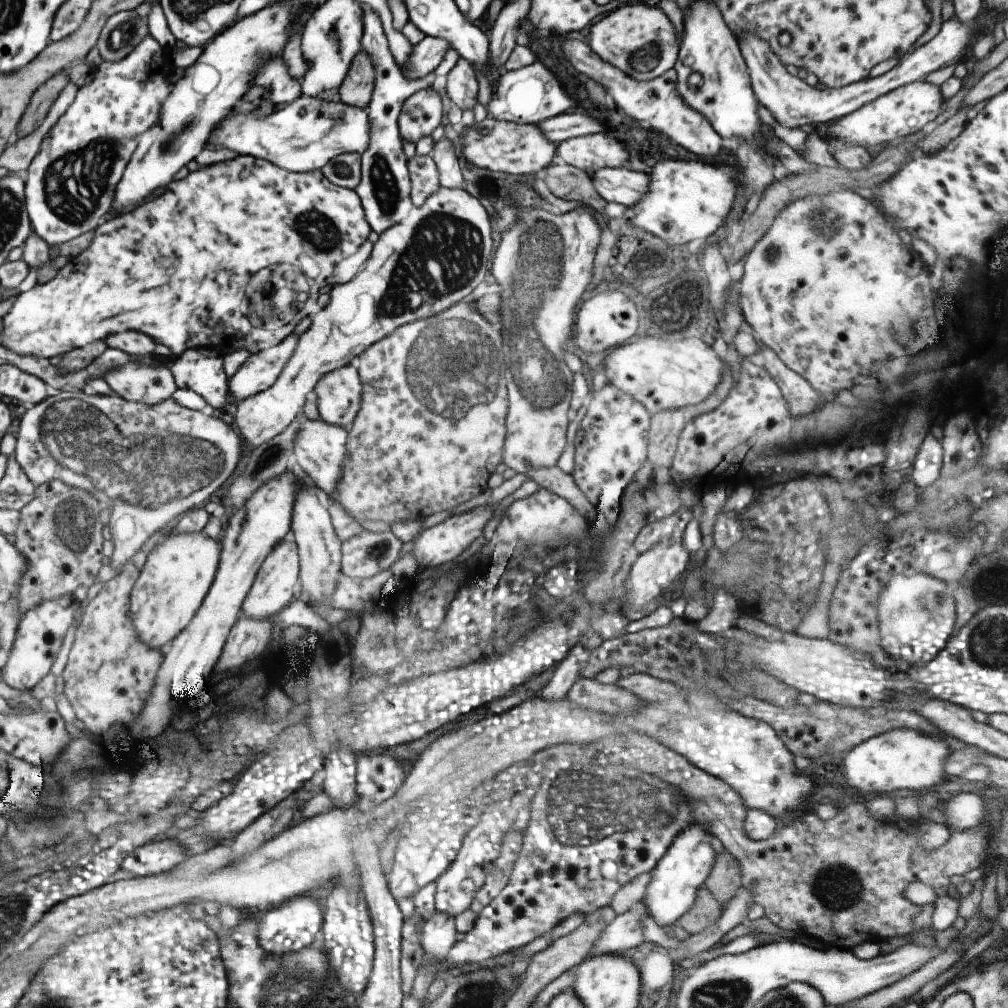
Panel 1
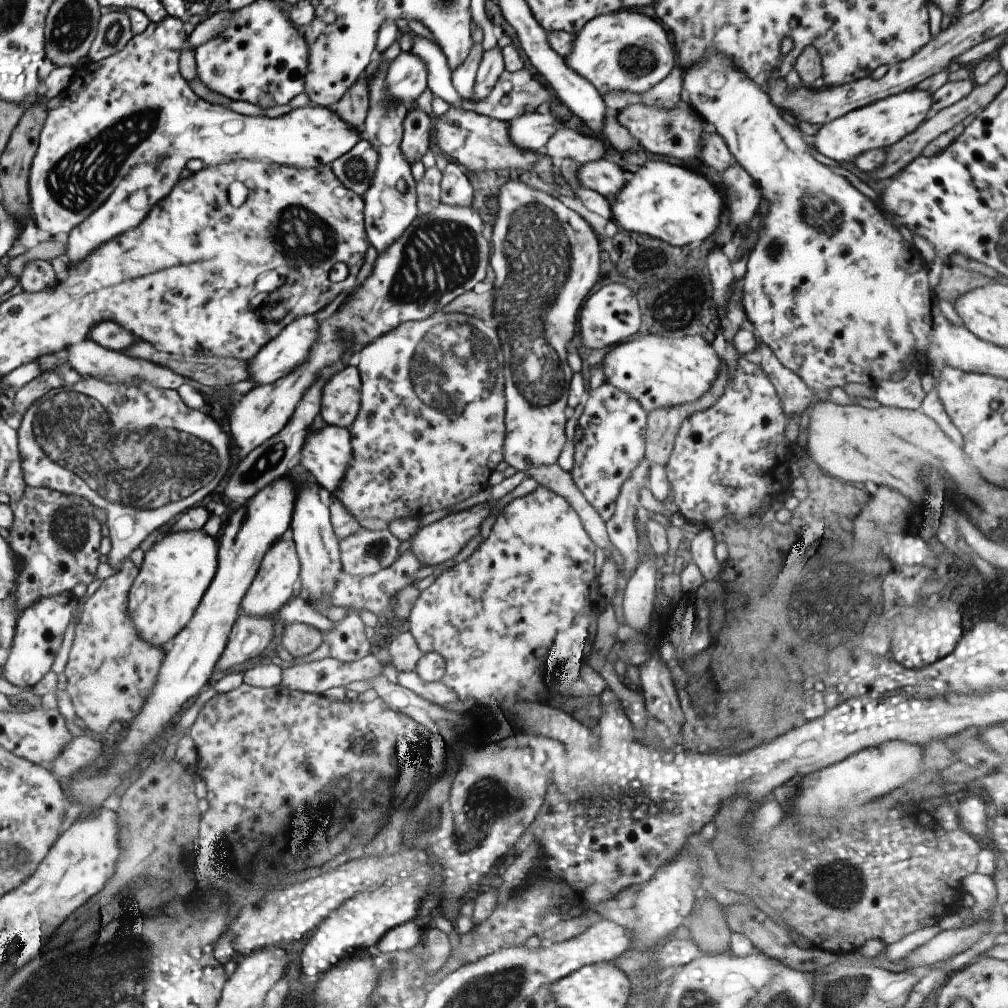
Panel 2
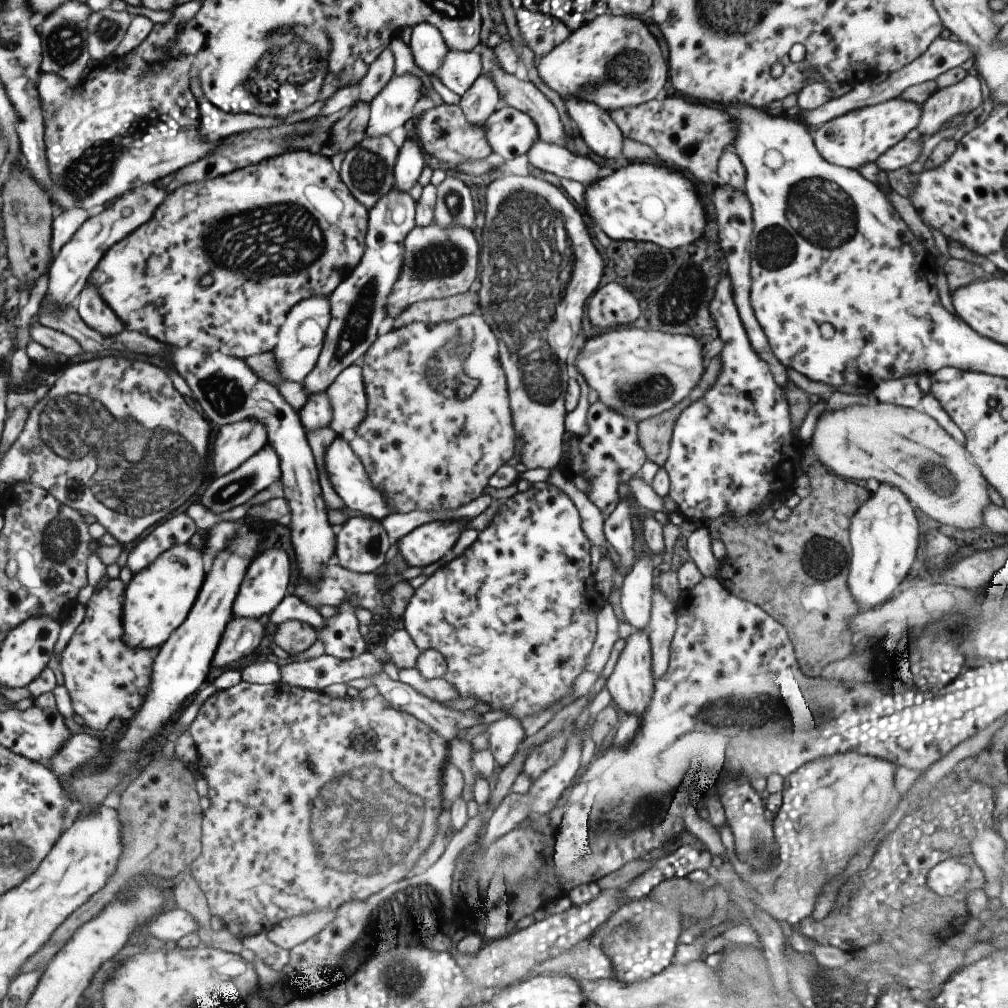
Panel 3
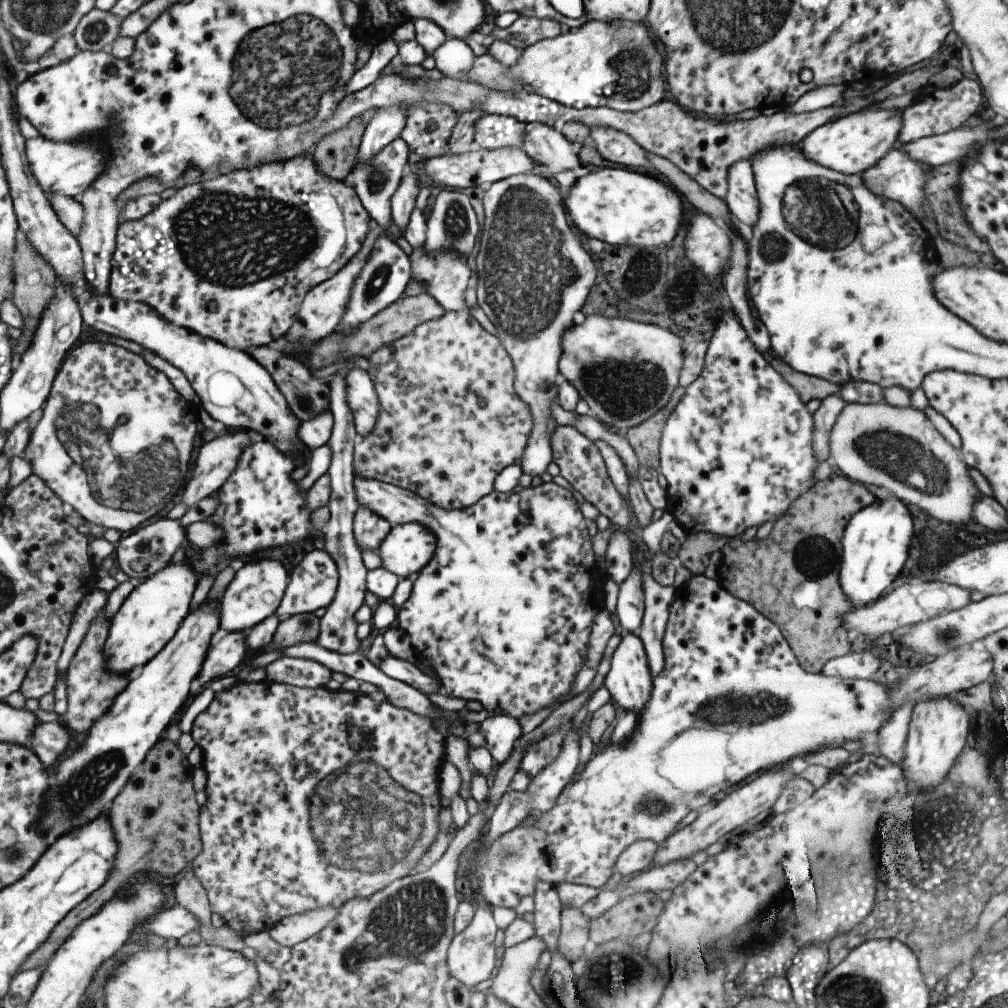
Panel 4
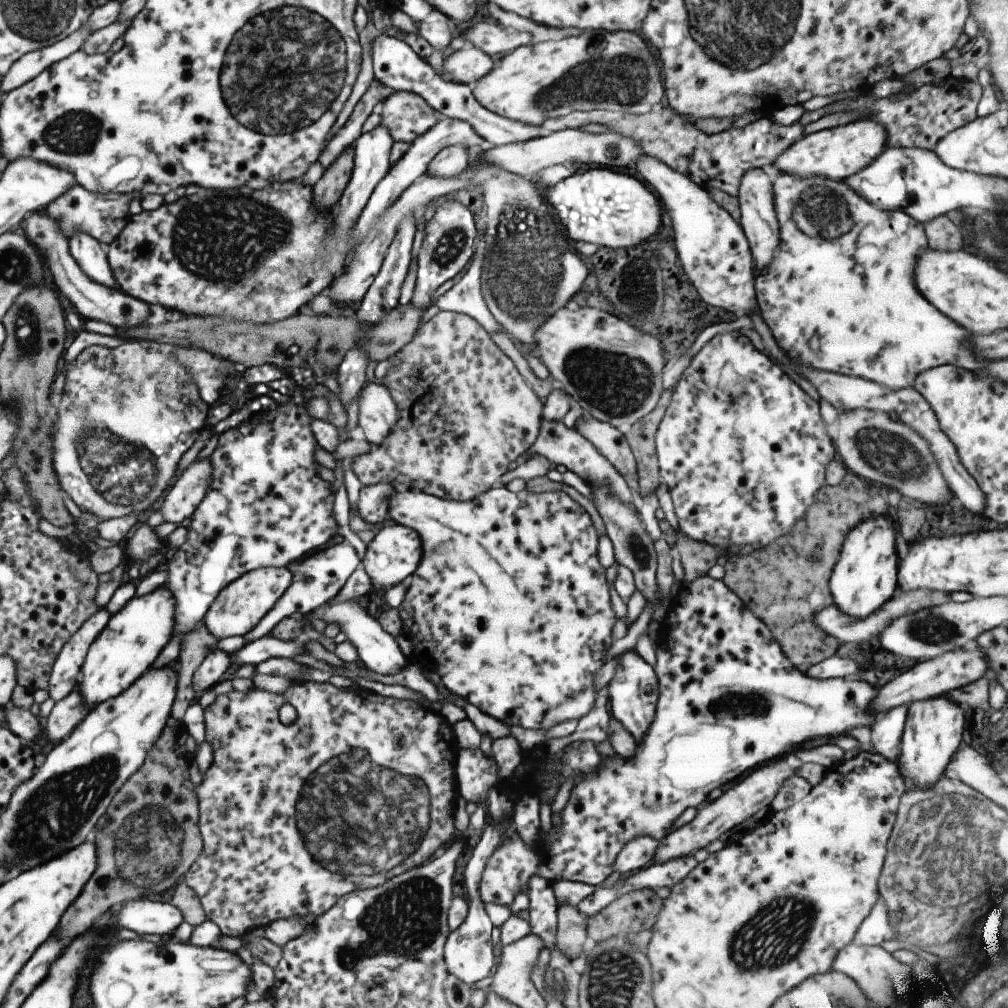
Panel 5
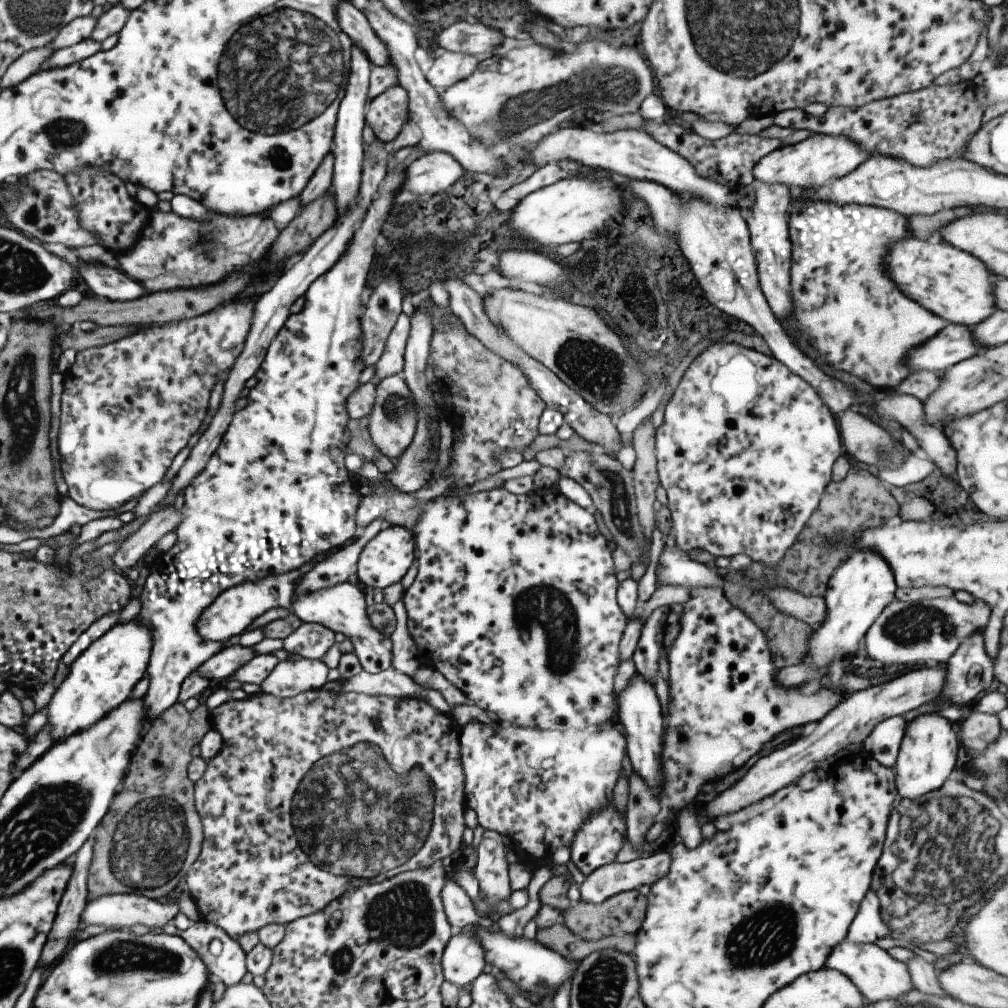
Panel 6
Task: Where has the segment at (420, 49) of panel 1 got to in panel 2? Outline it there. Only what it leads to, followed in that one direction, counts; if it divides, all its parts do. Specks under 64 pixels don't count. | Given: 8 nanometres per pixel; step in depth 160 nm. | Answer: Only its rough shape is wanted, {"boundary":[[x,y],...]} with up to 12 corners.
{"boundary":[[400,51],[386,72],[392,99],[408,106],[426,88],[421,58]]}

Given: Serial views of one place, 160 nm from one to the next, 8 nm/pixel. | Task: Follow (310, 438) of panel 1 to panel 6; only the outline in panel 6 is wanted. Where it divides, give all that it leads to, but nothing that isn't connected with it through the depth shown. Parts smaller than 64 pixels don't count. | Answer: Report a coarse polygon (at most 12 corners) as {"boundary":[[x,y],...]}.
{"boundary":[[561,493],[439,495],[417,650],[516,727],[615,724],[625,616]]}

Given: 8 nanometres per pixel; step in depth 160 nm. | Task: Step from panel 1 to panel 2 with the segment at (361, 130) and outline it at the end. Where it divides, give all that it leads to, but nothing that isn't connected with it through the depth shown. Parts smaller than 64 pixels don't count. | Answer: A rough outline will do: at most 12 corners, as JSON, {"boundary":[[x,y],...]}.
{"boundary":[[150,22],[74,69],[28,168],[68,234],[149,158],[329,166],[363,139],[304,100],[269,118],[179,75]]}

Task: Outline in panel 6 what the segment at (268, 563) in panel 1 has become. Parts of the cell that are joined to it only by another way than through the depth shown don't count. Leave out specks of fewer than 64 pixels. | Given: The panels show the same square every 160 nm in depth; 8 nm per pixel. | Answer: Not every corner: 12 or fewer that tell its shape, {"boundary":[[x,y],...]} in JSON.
{"boundary":[[309,569],[267,575],[223,590],[195,630],[222,643],[271,608],[288,608]]}

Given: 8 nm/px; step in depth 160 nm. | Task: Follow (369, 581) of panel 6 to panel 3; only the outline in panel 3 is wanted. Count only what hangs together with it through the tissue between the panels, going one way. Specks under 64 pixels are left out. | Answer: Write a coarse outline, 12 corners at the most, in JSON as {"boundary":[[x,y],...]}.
{"boundary":[[437,519],[402,536],[406,566],[437,562],[465,524]]}

